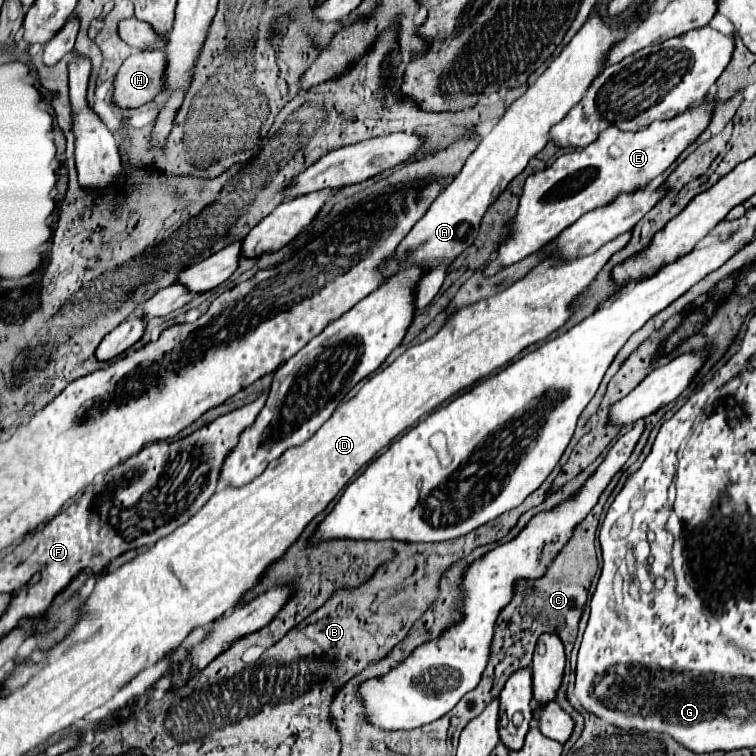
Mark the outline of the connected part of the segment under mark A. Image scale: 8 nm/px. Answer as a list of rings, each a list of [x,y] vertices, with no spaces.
[[[590,16],[586,24],[578,30],[578,34],[570,40],[570,44],[550,60],[546,72],[528,88],[524,96],[520,96],[498,120],[498,124],[486,134],[478,148],[470,154],[462,170],[456,174],[456,178],[440,192],[440,196],[430,204],[428,212],[414,224],[412,232],[400,242],[400,246],[390,254],[384,264],[378,268],[380,274],[394,270],[398,264],[398,270],[392,276],[382,278],[382,284],[388,284],[390,278],[398,276],[406,268],[418,266],[424,270],[422,278],[414,292],[414,302],[417,309],[423,309],[432,302],[446,278],[446,272],[454,258],[462,254],[478,236],[482,216],[490,208],[492,202],[498,200],[498,196],[504,192],[504,188],[516,178],[528,164],[530,158],[534,158],[548,142],[548,130],[558,124],[578,100],[586,94],[590,82],[598,76],[602,70],[602,58],[610,50],[614,42],[624,38],[626,26],[608,26],[598,16]]]

